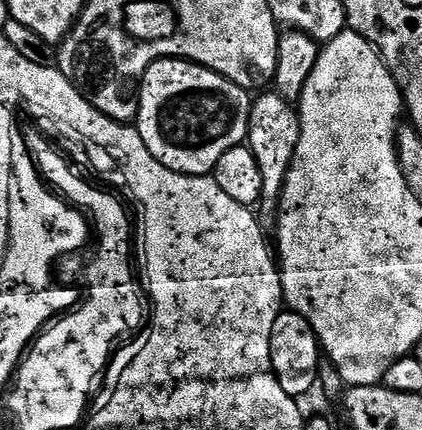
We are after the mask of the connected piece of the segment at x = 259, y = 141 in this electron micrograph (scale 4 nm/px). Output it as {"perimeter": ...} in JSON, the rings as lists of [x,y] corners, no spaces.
{"perimeter":[[[274,90],[267,91],[264,96],[256,95],[251,101],[245,144],[251,149],[253,158],[257,158],[257,166],[261,166],[261,178],[263,179],[261,208],[274,213],[277,208],[276,201],[283,194],[283,183],[289,174],[289,166],[295,157],[301,125],[296,105]]]}

